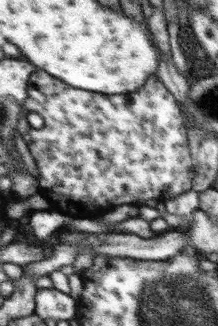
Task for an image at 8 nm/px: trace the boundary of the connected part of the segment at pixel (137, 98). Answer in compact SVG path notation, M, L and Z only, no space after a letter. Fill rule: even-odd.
M45 70L35 72L34 76L31 77L30 86L28 88L29 97L27 97L25 107L23 107L23 111L21 111L21 120L19 121L18 128L24 136L24 140L28 143L32 156L40 171L42 193L51 202L54 210L68 213L74 217L91 219L101 216L124 204L138 205L141 200L153 200L153 198L167 198L167 200L169 200L175 198L175 196L179 196L179 194L183 194L183 192L191 190L191 184L194 184L194 180L191 180L191 178L195 176L194 160L191 160L191 156L189 156L187 132L185 132L185 126L183 126L181 110L179 110L179 106L177 106L177 102L175 102L175 93L166 86L166 82L163 82L158 74L151 77L141 91L122 95L95 94L95 92L89 92L89 90L73 88L73 86L65 84L63 80L55 78L53 74L47 74ZM31 112L37 112L43 116L45 120L44 127L37 129L29 124L29 114L31 114Z

